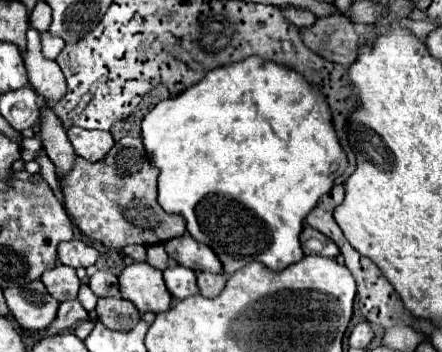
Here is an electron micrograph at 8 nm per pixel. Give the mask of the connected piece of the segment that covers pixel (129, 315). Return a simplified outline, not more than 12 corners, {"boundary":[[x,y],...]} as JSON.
{"boundary":[[100,298],[96,314],[106,328],[132,330],[138,308],[122,298]]}

